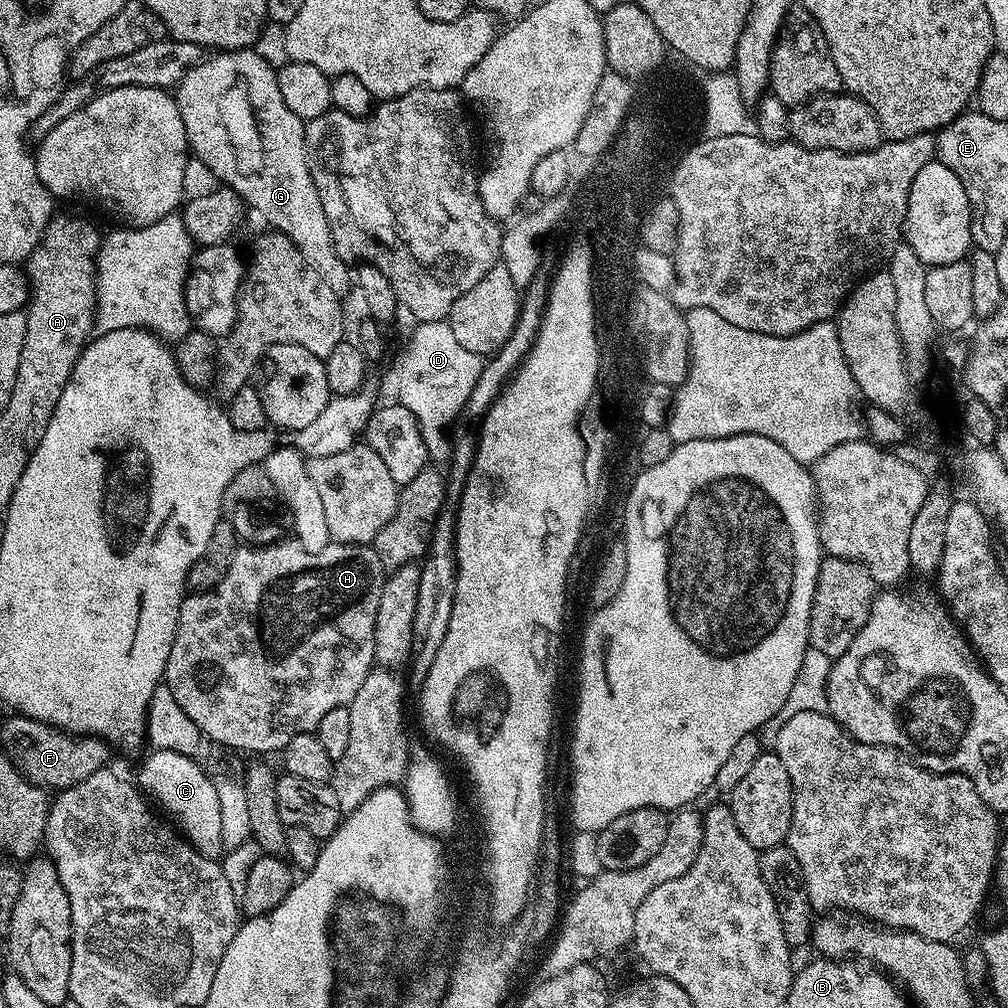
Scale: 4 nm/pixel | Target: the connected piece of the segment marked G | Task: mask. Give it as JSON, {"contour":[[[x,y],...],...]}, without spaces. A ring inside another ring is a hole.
{"contour":[[[238,48],[235,50],[220,50],[215,54],[209,55],[209,58],[201,59],[200,63],[195,64],[192,69],[180,79],[179,84],[174,89],[176,105],[178,106],[178,114],[182,114],[182,126],[186,126],[186,138],[188,146],[193,157],[196,156],[220,179],[221,185],[227,186],[235,190],[238,195],[244,199],[245,205],[249,209],[252,208],[268,223],[269,229],[275,230],[280,235],[290,238],[290,242],[294,242],[294,246],[298,246],[298,250],[302,254],[302,258],[306,258],[306,262],[310,266],[314,266],[314,270],[318,270],[318,274],[322,278],[322,282],[326,282],[326,286],[330,286],[330,290],[334,290],[338,294],[344,294],[348,284],[350,288],[350,268],[349,265],[336,252],[336,247],[332,241],[330,234],[330,226],[326,222],[326,210],[322,210],[322,202],[318,198],[318,190],[314,186],[314,178],[310,178],[310,166],[306,166],[306,146],[304,145],[304,126],[305,121],[298,118],[298,114],[294,114],[294,110],[290,110],[290,106],[286,106],[286,102],[282,102],[282,92],[278,90],[278,78],[276,77],[277,69],[271,68],[262,57],[252,48]]]}

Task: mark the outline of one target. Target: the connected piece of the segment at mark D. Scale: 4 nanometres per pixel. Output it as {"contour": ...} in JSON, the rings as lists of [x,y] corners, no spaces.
{"contour":[[[447,319],[426,320],[415,325],[412,337],[408,340],[408,353],[404,356],[404,361],[400,364],[400,377],[396,380],[396,392],[399,403],[404,404],[414,414],[418,426],[422,430],[422,436],[428,447],[429,457],[433,461],[447,461],[452,454],[452,441],[448,427],[455,422],[463,413],[464,404],[470,398],[474,390],[474,382],[482,374],[485,361],[470,350],[464,349],[458,341],[454,339],[454,330],[450,330]]]}

